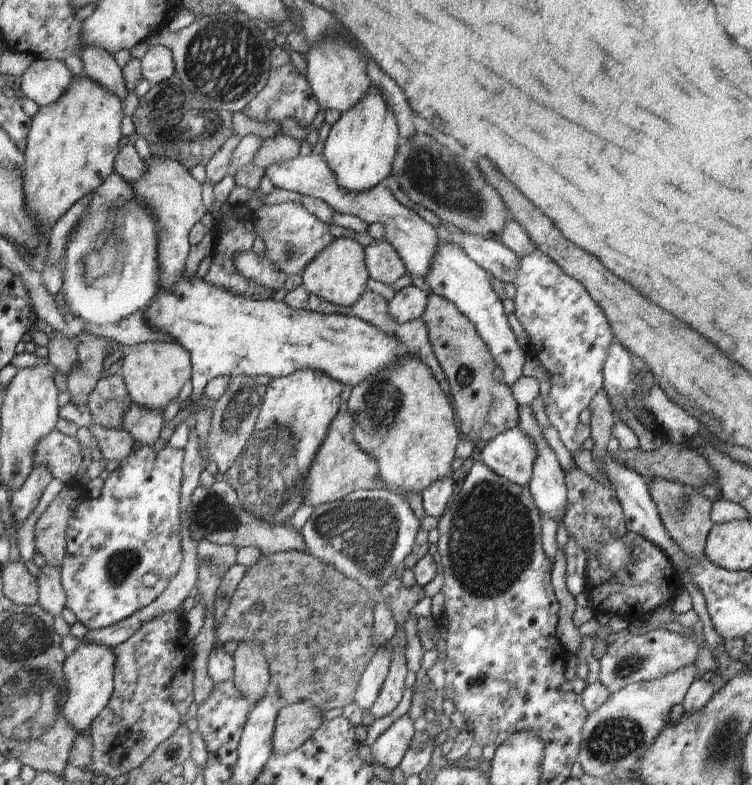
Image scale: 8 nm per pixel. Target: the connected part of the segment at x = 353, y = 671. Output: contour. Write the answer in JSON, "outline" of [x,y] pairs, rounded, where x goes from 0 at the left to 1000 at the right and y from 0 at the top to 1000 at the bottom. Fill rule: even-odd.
{"outline":[[[380,702],[348,707],[340,718],[336,718],[334,724],[328,724],[326,732],[315,745],[314,753],[306,764],[306,771],[298,782],[298,787],[295,787],[295,792],[293,792],[286,803],[286,809],[293,820],[307,815],[318,819],[323,819],[324,817],[343,817],[350,825],[350,834],[358,848],[358,859],[359,861],[364,861],[370,868],[370,874],[374,876],[372,884],[378,893],[386,897],[396,893],[410,893],[419,897],[419,901],[423,901],[424,906],[431,910],[443,902],[457,902],[457,899],[463,899],[463,897],[468,897],[472,893],[472,879],[476,876],[477,866],[484,852],[497,838],[504,825],[511,823],[511,820],[503,823],[499,819],[496,777],[500,766],[477,741],[457,734],[447,724],[424,715],[420,710],[410,704]]]}

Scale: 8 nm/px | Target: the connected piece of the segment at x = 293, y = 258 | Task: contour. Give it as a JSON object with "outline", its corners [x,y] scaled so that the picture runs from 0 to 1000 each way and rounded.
{"outline":[[[388,256],[347,262],[334,274],[331,285],[351,307],[352,321],[362,336],[379,350],[399,350],[406,339],[444,303],[438,287],[415,275],[399,259]]]}

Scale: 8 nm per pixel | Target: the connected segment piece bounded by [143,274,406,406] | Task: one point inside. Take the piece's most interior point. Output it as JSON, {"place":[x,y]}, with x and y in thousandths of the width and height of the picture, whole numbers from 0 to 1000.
{"place":[302,427]}

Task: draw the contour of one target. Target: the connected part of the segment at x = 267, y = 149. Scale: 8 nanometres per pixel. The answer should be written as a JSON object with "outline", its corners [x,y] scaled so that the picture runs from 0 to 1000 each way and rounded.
{"outline":[[[375,169],[364,176],[351,177],[335,208],[352,215],[360,209],[391,203],[399,196],[399,186],[394,177]]]}

